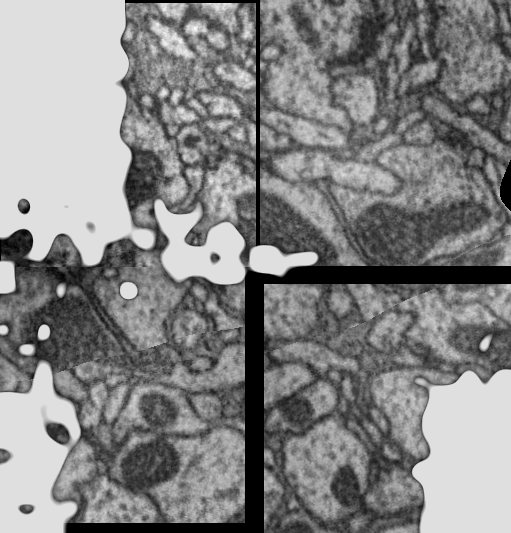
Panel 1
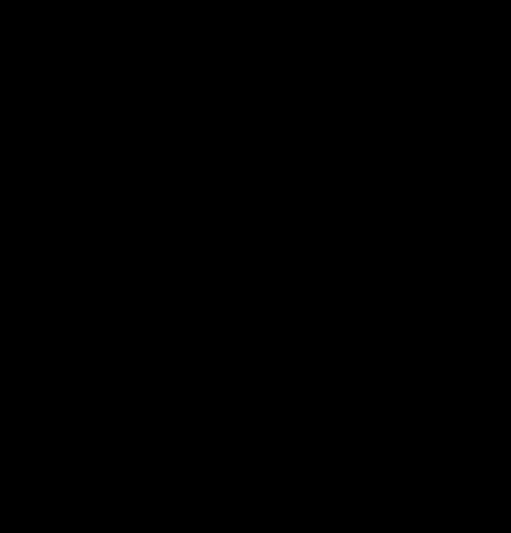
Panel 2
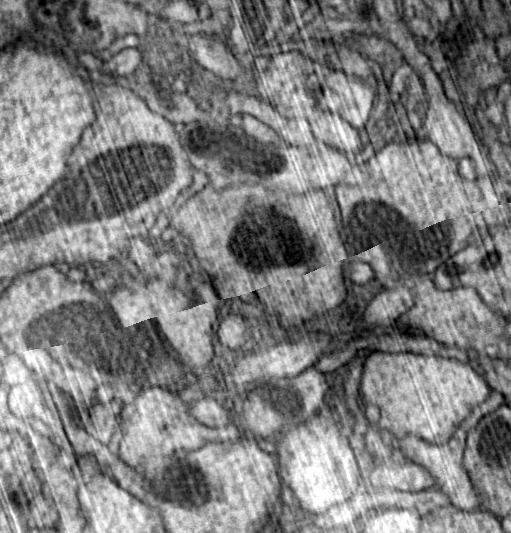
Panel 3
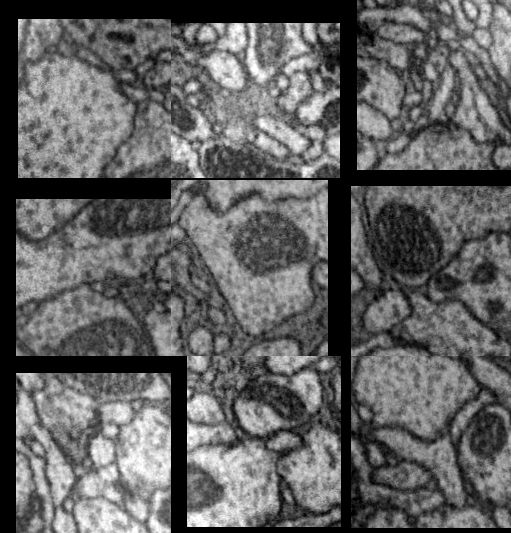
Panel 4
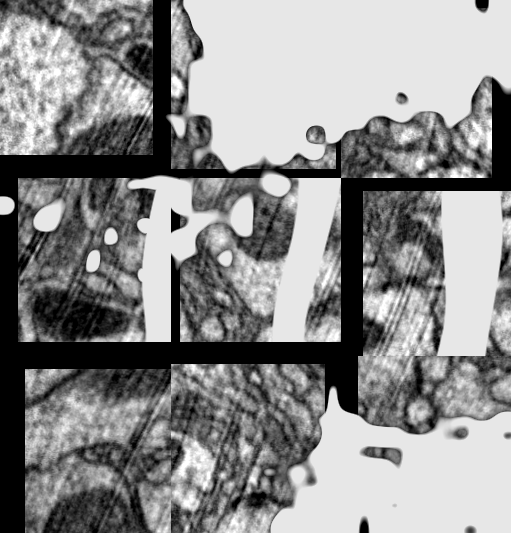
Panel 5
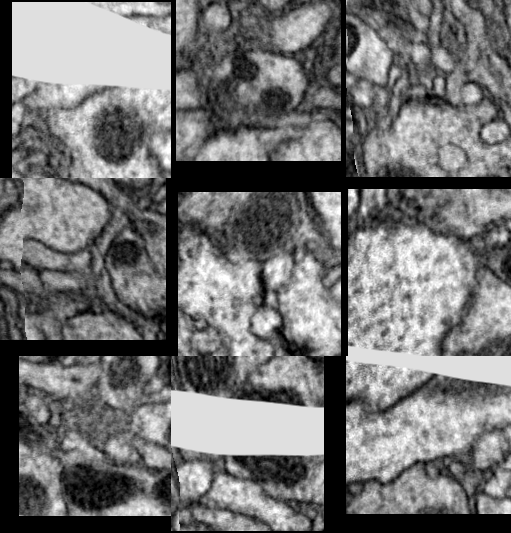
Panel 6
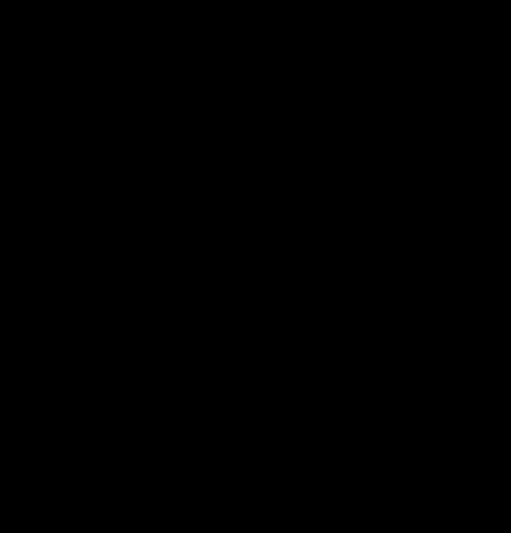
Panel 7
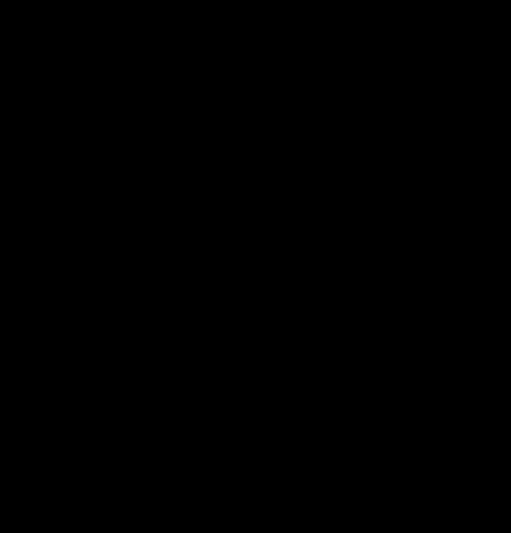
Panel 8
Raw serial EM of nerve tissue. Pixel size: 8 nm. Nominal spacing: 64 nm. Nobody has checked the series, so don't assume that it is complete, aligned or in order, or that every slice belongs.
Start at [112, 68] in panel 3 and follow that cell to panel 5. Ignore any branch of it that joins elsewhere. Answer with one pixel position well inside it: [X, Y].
[121, 29]

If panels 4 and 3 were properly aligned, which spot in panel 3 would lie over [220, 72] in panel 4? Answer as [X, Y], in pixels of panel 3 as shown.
[205, 54]

